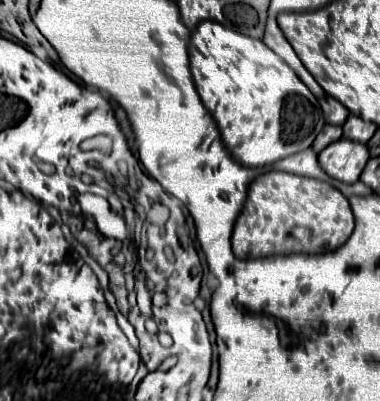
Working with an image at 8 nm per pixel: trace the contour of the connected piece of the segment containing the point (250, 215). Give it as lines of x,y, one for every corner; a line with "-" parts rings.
269,171
259,175
249,185
249,195
245,207
241,209
233,235
231,245
233,253
239,259
259,259
269,255
289,255
289,253
329,253
341,247
353,233
353,213
347,199
329,183
309,177
299,177
293,173
283,171

